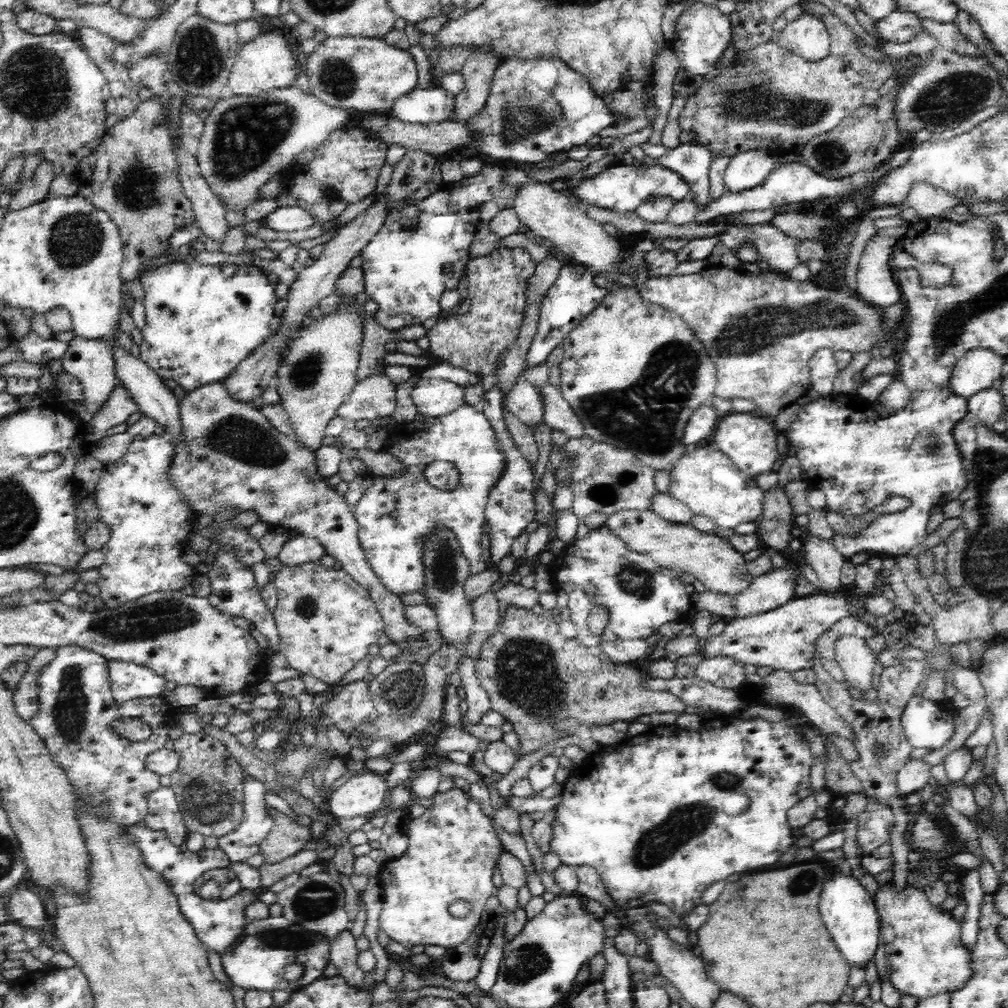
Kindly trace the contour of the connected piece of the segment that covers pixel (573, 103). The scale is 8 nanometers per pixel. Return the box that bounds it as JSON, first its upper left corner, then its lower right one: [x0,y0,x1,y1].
[465,56,626,164]

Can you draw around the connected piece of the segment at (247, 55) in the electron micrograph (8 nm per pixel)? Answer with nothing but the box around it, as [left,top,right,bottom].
[227,30,298,96]

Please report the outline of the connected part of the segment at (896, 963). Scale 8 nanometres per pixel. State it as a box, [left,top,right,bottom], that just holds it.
[872,882,972,1000]

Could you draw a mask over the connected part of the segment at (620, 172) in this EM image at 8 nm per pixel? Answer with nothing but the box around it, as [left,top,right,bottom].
[574,162,692,213]

